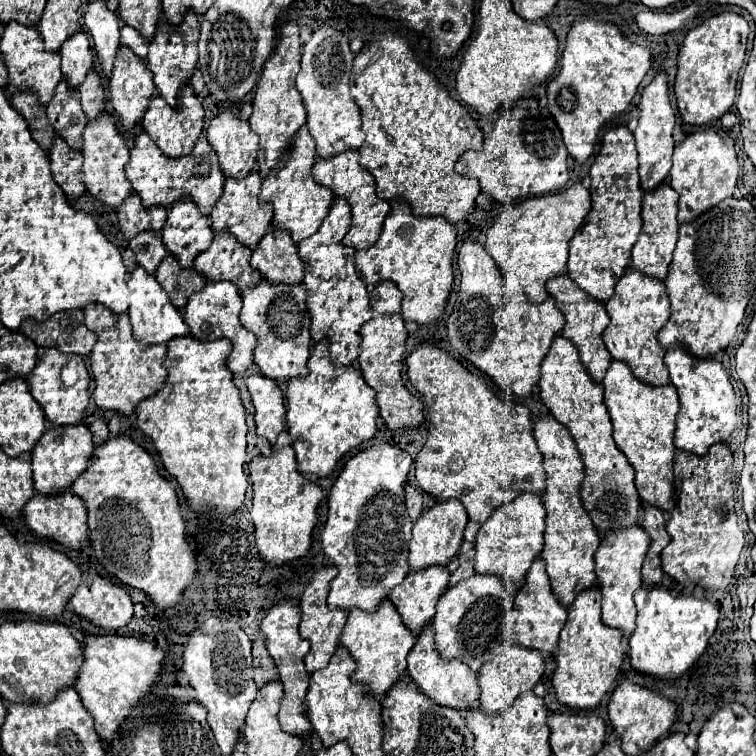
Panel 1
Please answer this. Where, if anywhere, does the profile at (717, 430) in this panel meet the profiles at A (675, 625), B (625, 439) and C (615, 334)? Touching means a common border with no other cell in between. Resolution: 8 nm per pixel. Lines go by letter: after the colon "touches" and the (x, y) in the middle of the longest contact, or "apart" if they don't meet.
A: apart
B: touches (676, 415)
C: touches (666, 367)

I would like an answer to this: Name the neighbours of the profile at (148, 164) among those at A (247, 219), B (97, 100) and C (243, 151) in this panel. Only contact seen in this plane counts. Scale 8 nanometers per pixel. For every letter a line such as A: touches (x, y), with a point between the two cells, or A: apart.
A: touches (218, 198)
B: apart
C: touches (216, 156)

